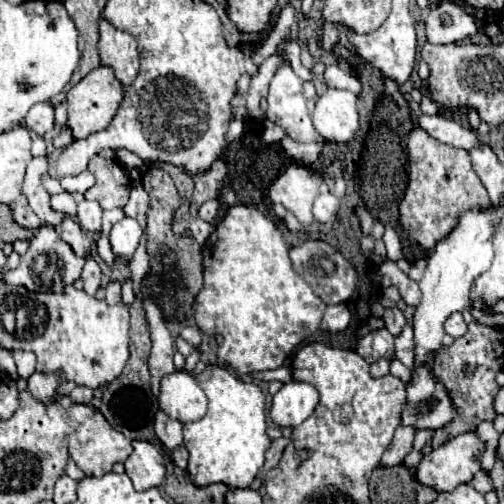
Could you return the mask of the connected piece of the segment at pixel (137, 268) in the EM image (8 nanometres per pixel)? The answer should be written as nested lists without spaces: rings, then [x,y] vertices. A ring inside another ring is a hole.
[[[145,238],[141,240],[137,252],[133,254],[129,268],[131,268],[131,278],[133,278],[133,284],[135,284],[135,294],[141,294],[141,280],[149,270],[149,256],[145,252]]]

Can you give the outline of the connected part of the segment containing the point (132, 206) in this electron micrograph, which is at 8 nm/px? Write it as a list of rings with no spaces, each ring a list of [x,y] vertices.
[[[135,184],[133,190],[131,190],[131,198],[129,198],[129,202],[127,202],[127,206],[123,210],[125,210],[127,216],[131,216],[131,218],[139,220],[141,224],[145,224],[147,208],[149,208],[149,196],[143,190],[141,184]]]

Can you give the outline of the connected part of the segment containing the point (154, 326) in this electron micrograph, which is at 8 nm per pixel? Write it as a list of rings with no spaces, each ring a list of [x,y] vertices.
[[[151,298],[145,300],[145,312],[147,312],[147,322],[151,326],[151,356],[149,356],[149,370],[151,370],[151,386],[153,394],[159,394],[159,382],[165,374],[173,374],[173,354],[175,354],[175,342],[173,336],[169,334],[163,316],[155,302]]]

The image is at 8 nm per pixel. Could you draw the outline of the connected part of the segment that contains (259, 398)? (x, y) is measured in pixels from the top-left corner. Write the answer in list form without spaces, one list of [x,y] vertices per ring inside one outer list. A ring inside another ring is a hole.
[[[209,364],[199,376],[199,386],[209,398],[209,410],[199,422],[189,422],[183,426],[185,448],[189,450],[189,478],[197,486],[205,484],[227,484],[229,488],[249,488],[255,476],[263,466],[263,454],[271,446],[271,438],[267,436],[267,418],[265,418],[265,394],[255,382],[243,382],[241,378],[233,376],[227,368],[219,364]]]

